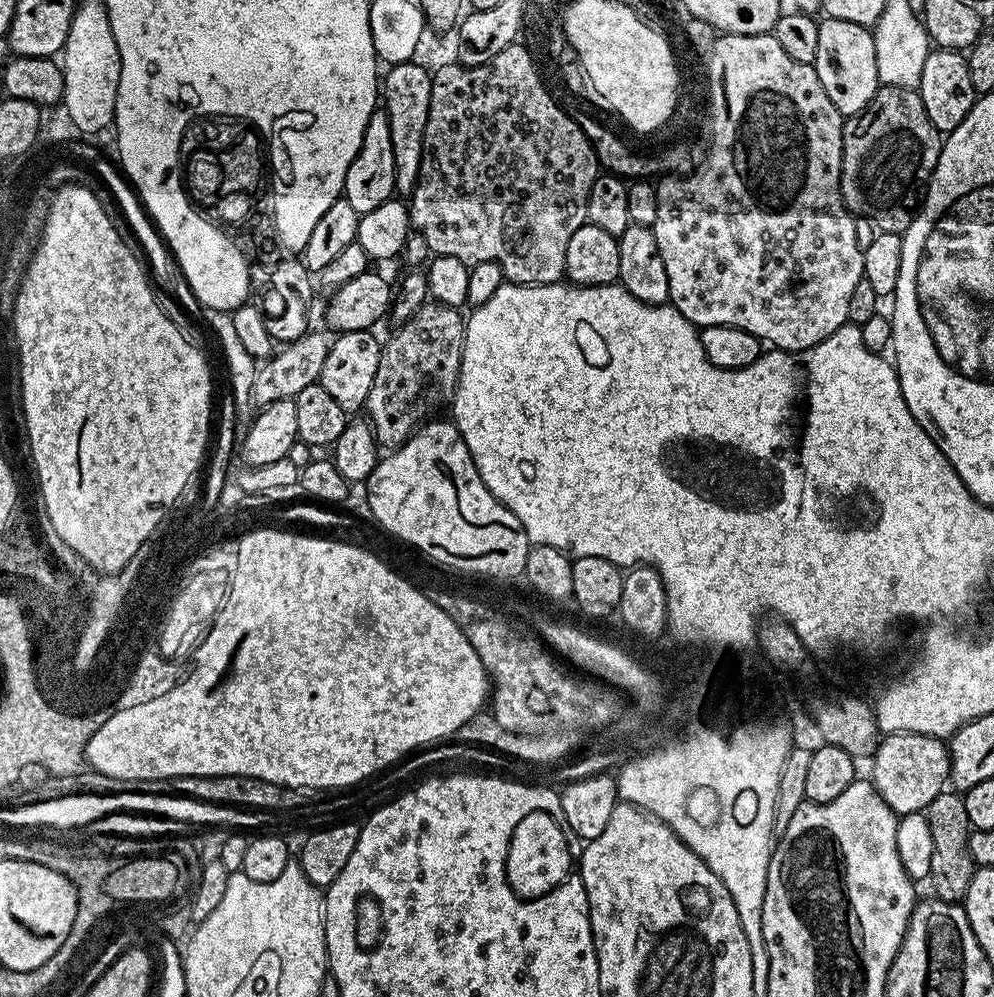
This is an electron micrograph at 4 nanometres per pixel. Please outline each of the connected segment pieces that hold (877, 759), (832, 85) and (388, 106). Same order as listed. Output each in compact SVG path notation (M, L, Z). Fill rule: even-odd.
M913 732L887 733L879 741L872 758L874 762L870 776L873 784L897 817L927 810L930 802L934 802L934 798L945 791L950 780L949 745L939 736Z
M824 18L820 20L818 30L818 58L815 62L818 82L822 82L822 90L830 94L830 102L840 111L841 116L857 116L867 108L868 103L874 99L876 92L882 86L878 78L878 62L874 58L874 38L872 32L863 24Z
M415 59L394 64L382 76L382 110L390 122L390 142L394 146L395 193L411 197L420 173L422 138L426 130L426 114L430 114L430 86L432 72L416 64Z

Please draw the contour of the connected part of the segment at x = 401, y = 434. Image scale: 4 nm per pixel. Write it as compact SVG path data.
M426 303L412 318L399 325L388 341L383 341L374 386L370 386L370 394L363 406L381 449L399 448L421 424L439 413L436 411L456 395L466 323L465 317L460 315L461 309Z

